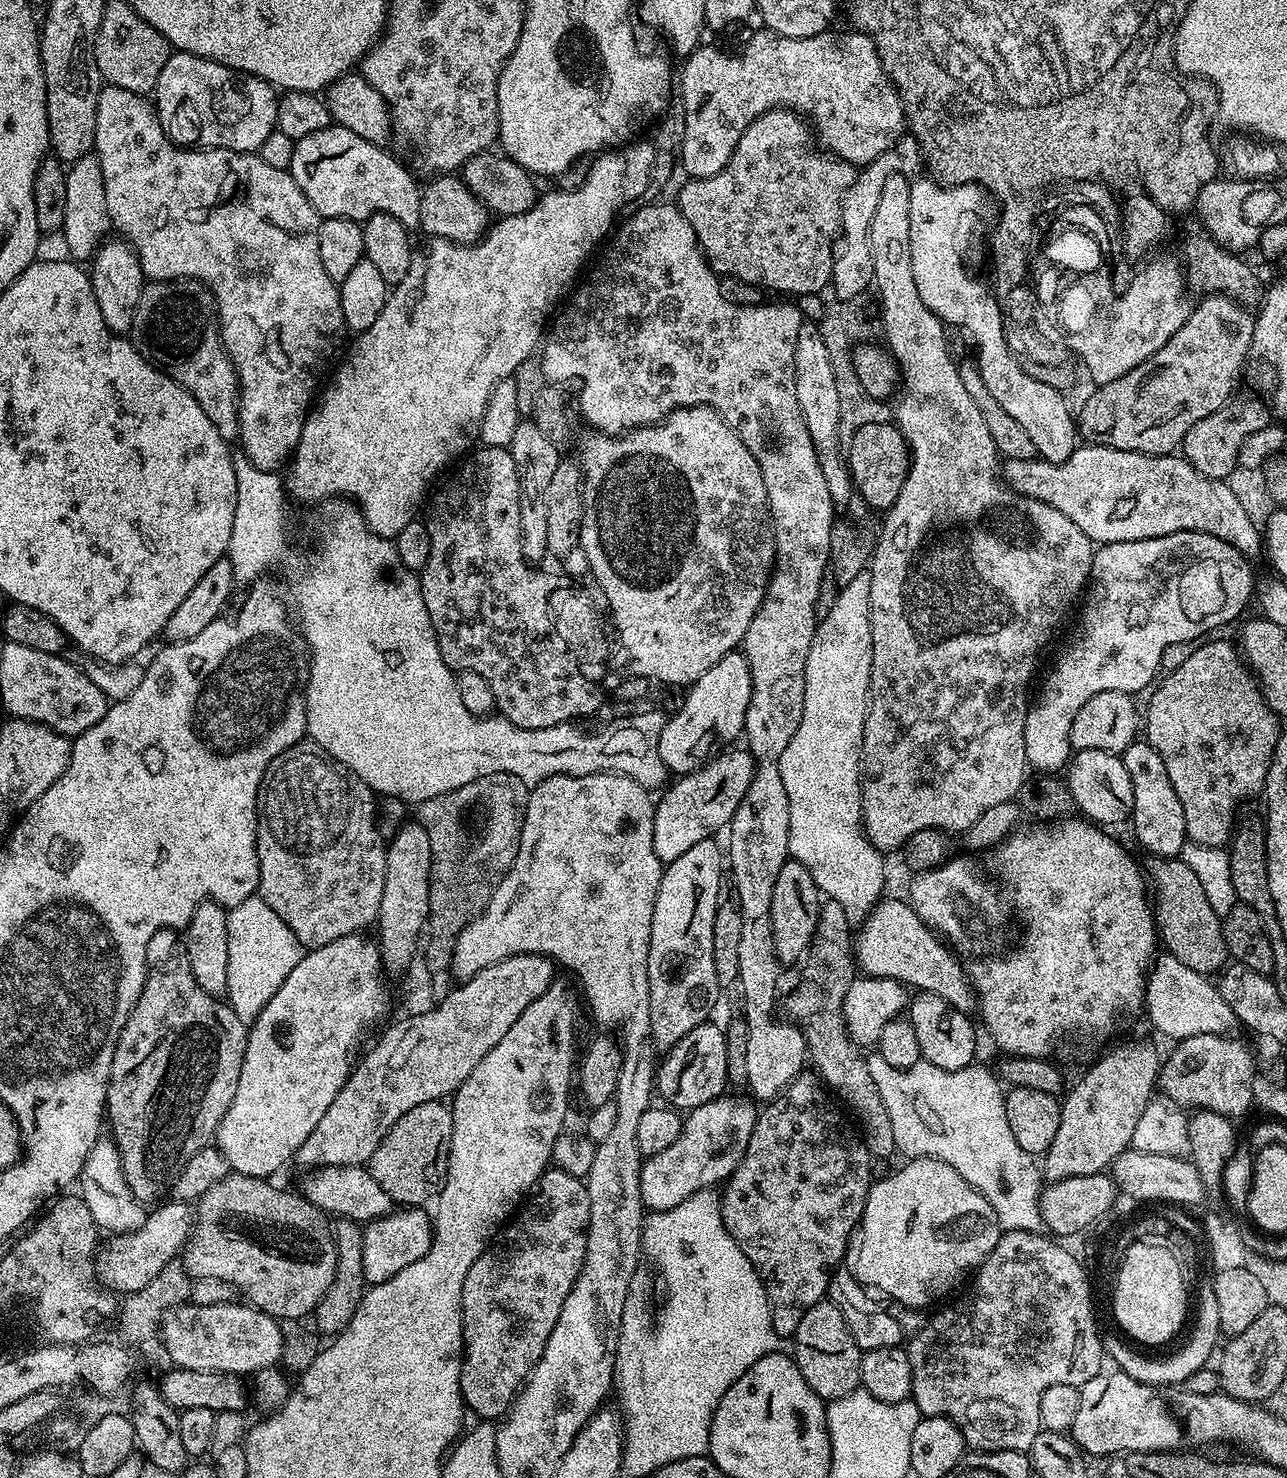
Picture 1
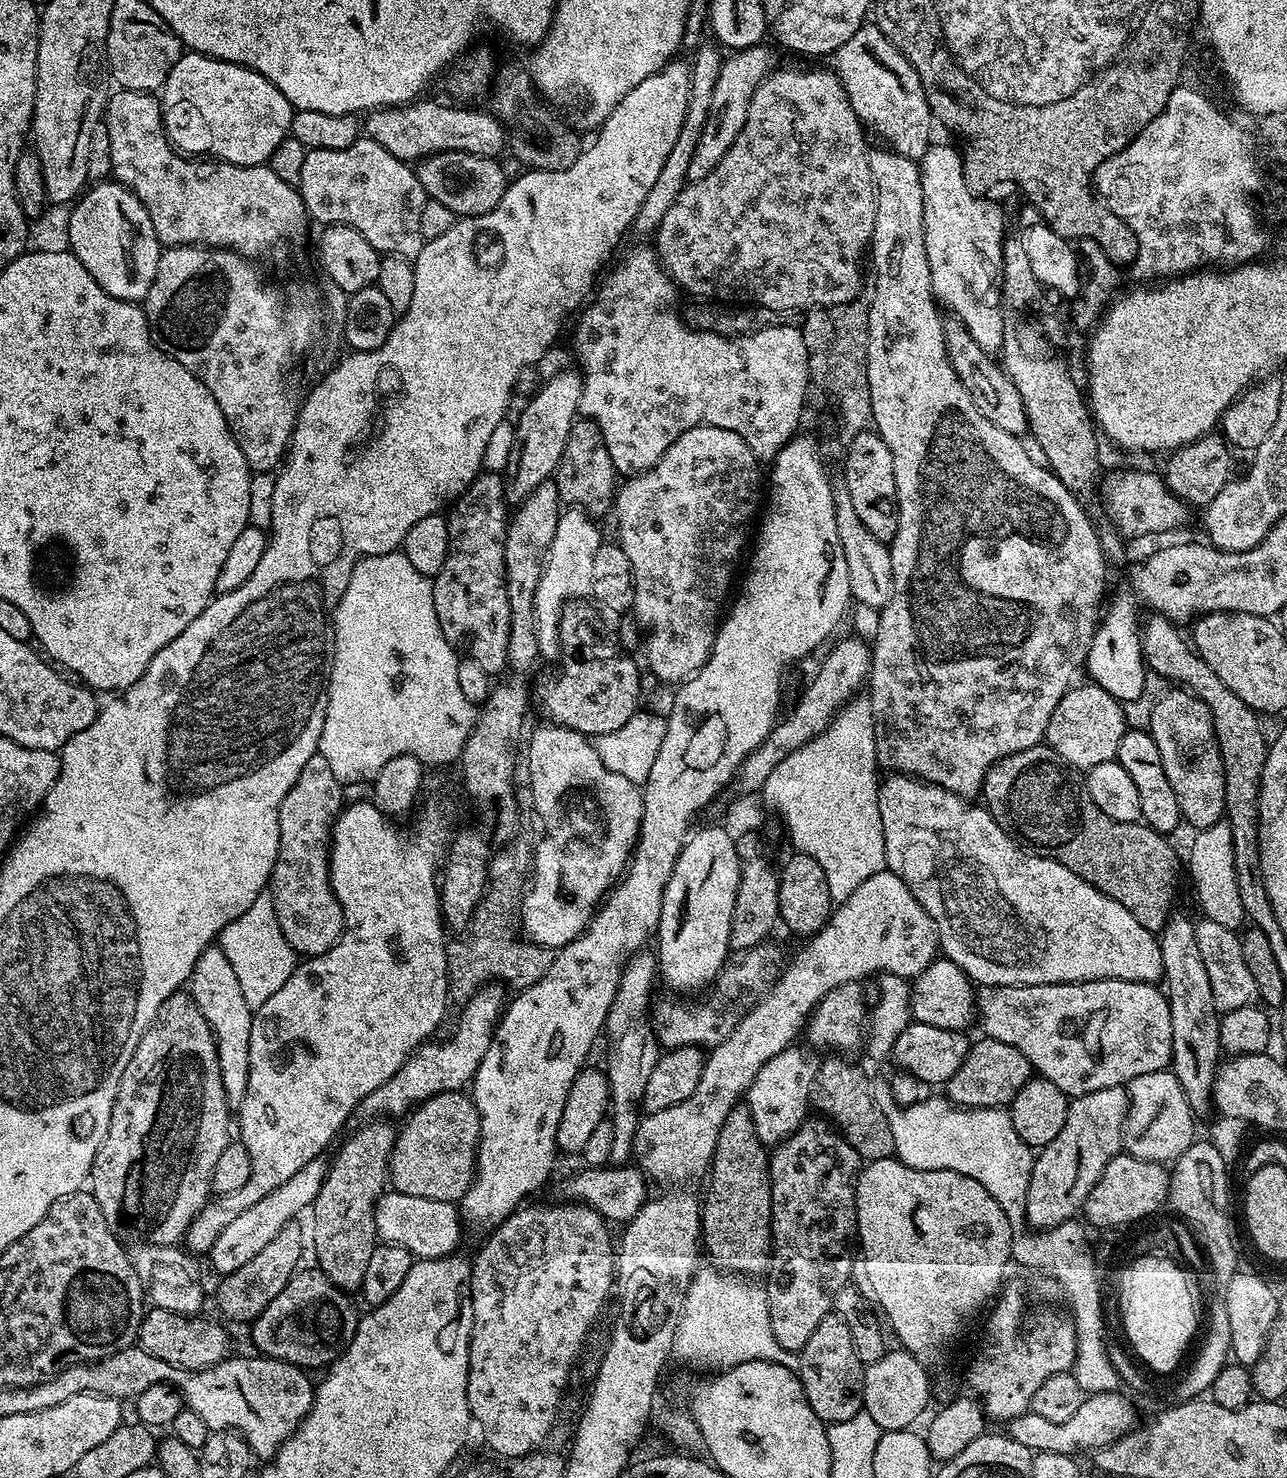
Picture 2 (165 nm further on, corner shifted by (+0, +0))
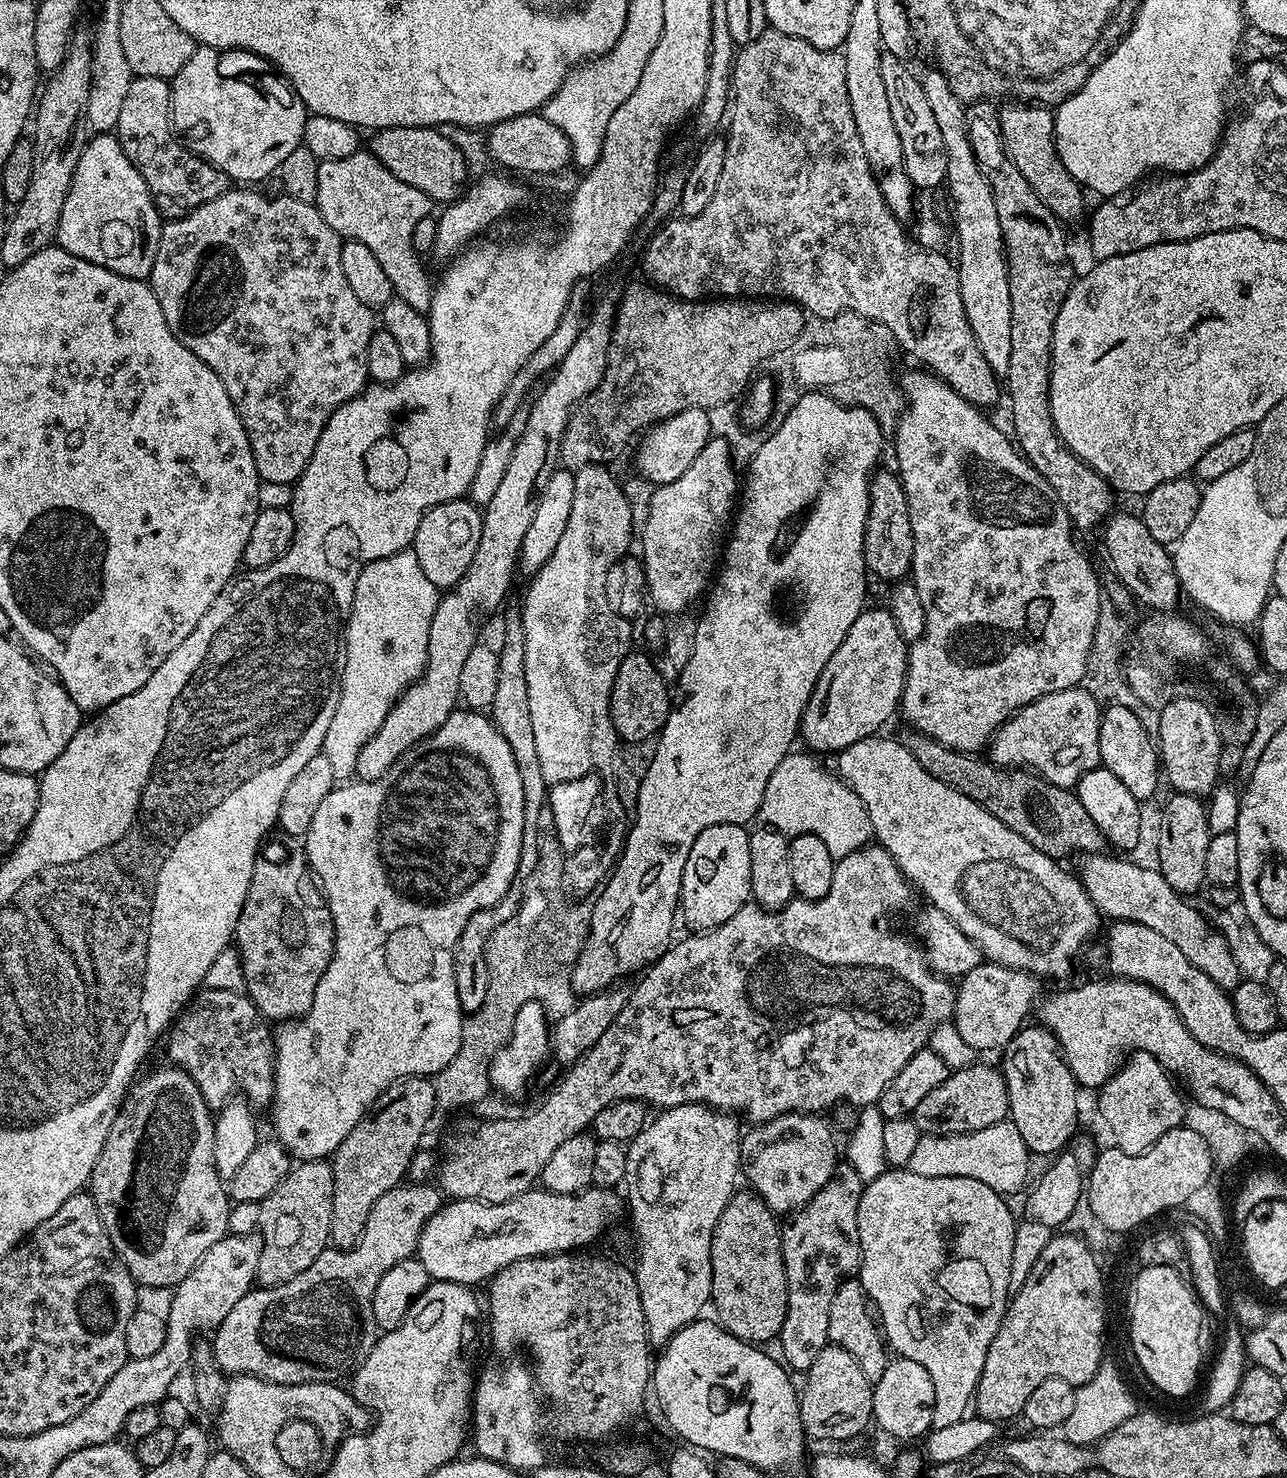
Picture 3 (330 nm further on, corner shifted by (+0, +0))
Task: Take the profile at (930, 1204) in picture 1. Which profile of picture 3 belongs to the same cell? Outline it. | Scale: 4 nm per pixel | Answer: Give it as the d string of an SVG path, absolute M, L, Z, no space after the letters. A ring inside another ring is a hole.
M902 1167L867 1181L858 1202L858 1279L878 1313L887 1347L897 1357L918 1362L930 1374L934 1384L932 1428L950 1426L969 1415L990 1342L1008 1311L1010 1253L1018 1220L1004 1200L978 1178L923 1176Z

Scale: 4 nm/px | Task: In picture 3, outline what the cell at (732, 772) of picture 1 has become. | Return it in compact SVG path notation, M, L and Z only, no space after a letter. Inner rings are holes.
M865 607L858 618L854 618L854 626L846 630L842 646L838 646L830 662L826 662L826 670L822 670L810 694L810 702L806 702L799 739L805 740L813 753L839 754L842 749L854 746L854 742L877 735L883 729L880 727L892 715L895 717L900 707L909 647L887 607Z

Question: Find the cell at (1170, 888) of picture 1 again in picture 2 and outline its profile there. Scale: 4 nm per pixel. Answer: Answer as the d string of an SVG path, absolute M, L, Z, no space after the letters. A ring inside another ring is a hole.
M1041 742L1030 746L1026 750L1022 750L1018 754L1010 754L1006 758L1002 758L992 767L986 774L984 786L982 789L982 804L987 808L989 814L996 819L996 824L1006 835L1012 837L1017 844L1025 849L1031 850L1037 856L1044 856L1047 860L1057 860L1062 866L1066 866L1070 870L1074 870L1074 874L1078 874L1078 878L1082 878L1086 882L1090 882L1098 890L1102 890L1102 894L1106 894L1110 898L1114 898L1114 902L1122 902L1122 906L1126 906L1126 910L1130 910L1130 914L1134 914L1134 918L1138 918L1138 922L1142 922L1142 926L1146 926L1146 930L1150 930L1153 934L1159 933L1164 925L1168 923L1170 913L1173 911L1172 899L1176 896L1176 871L1182 868L1182 864L1176 861L1176 852L1172 849L1172 844L1167 835L1155 832L1153 828L1149 828L1143 822L1131 824L1130 822L1118 822L1111 820L1106 814L1102 814L1102 810L1098 810L1098 806L1094 806L1094 802L1088 797L1087 791L1072 776L1063 763L1061 763L1060 755L1053 748L1049 748L1047 743Z

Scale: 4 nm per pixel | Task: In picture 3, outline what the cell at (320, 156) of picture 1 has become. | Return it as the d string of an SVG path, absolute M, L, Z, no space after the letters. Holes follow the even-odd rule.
M361 150L350 154L350 158L337 160L321 160L318 166L318 194L316 195L316 209L326 218L326 223L334 229L344 240L357 240L378 258L378 266L382 266L382 274L390 282L395 299L406 302L406 306L414 306L414 310L425 314L430 310L432 301L433 277L424 273L421 253L414 248L414 226L430 215L434 208L434 201L422 190L414 190L414 186L406 186L374 158L371 151Z

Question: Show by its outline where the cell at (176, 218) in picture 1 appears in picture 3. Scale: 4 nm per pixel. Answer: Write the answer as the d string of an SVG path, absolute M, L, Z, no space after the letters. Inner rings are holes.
M137 76L130 82L130 91L122 101L122 111L118 118L115 137L119 140L126 158L134 162L138 174L146 182L153 202L165 221L177 220L187 212L193 212L198 206L218 198L223 192L229 191L230 181L225 172L220 172L216 167L202 156L196 155L191 147L182 143L181 137L174 131L172 122L172 85L162 78L146 78Z

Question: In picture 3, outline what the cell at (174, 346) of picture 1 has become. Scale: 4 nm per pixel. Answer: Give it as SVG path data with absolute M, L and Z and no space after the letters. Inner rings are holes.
M233 187L218 198L198 206L193 212L167 221L160 229L158 254L154 254L150 283L152 293L158 298L158 306L162 306L166 326L170 326L174 338L178 338L190 354L198 354L198 358L202 358L202 362L218 374L222 386L226 386L226 394L230 394L230 402L234 402L234 410L238 410L238 418L242 418L242 426L250 438L254 466L261 481L292 486L302 470L306 470L306 462L310 462L310 454L314 454L314 446L318 446L318 438L322 438L322 430L326 422L330 422L330 414L368 387L366 346L370 344L373 332L377 331L378 320L372 317L375 316L373 309L358 302L354 290L350 290L350 282L346 282L346 274L342 274L342 237L326 223L326 218L322 218L315 204L298 202L298 198L283 194L263 196L248 188L251 187Z

